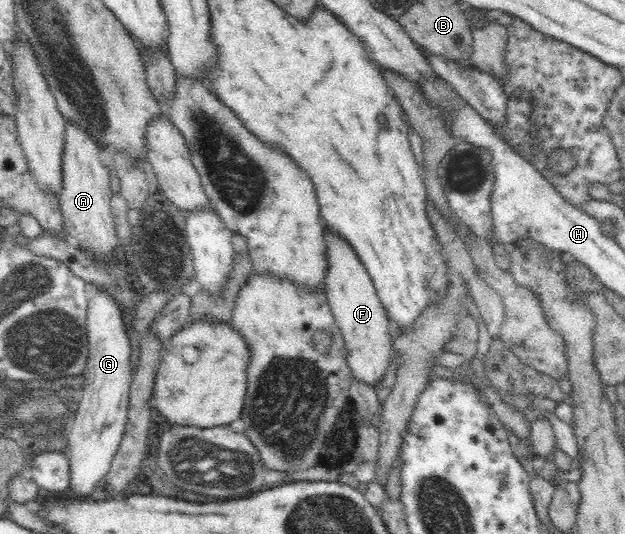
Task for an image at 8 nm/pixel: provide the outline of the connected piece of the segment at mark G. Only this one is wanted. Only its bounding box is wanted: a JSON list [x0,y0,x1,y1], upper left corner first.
[63,288,134,499]

